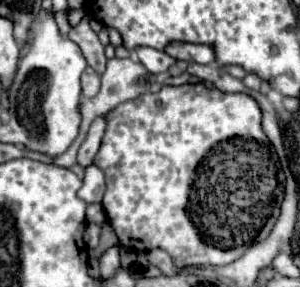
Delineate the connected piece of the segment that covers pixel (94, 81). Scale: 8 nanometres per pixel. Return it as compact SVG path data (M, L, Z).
M85 68L85 72L81 74L81 88L83 88L83 96L85 98L93 98L99 92L99 74L93 68Z

